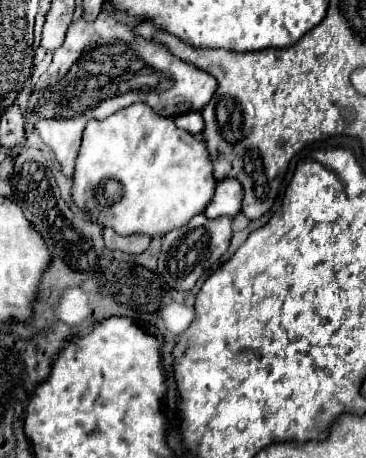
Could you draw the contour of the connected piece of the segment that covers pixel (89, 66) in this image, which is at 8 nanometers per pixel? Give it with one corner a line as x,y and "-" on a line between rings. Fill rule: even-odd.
102,9
94,21
80,17
70,25
64,45
54,53
52,65
36,83
34,111
40,111
40,125
48,119
46,145
56,149
62,173
72,177
82,131
88,121
106,119
114,111
138,101
166,117
200,111
212,99
214,89
216,81
208,73
180,61
164,45
136,35
132,27
114,17
114,11
-
46,95
50,95
48,107
-
52,95
56,95
56,117

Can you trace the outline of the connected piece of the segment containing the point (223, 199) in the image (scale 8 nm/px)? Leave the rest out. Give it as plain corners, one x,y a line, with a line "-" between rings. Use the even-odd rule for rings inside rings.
222,181
216,185
216,193
206,207
206,217
218,219
218,217
230,217
234,219
242,211
242,185
238,181

